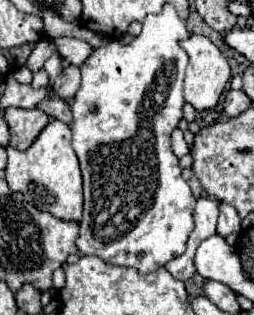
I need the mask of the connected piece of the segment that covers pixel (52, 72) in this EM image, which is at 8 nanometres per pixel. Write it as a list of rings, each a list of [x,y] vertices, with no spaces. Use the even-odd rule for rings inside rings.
[[[54,52],[48,60],[46,60],[46,64],[44,64],[44,70],[48,72],[48,76],[50,76],[50,82],[54,82],[54,78],[62,72],[62,56],[58,54],[58,52]]]

